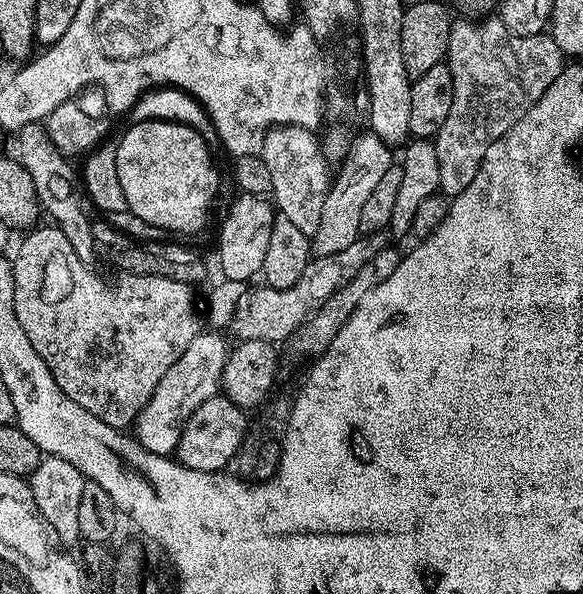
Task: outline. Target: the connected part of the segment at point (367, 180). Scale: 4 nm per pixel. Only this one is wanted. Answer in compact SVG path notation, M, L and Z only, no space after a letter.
M365 132L362 138L352 139L349 150L340 163L341 171L338 174L336 171L327 192L327 200L323 200L323 217L319 220L319 228L311 236L311 250L314 255L340 252L355 243L361 234L359 216L363 213L363 203L379 185L379 176L383 176L387 168L395 165L393 154L390 146L372 132Z

